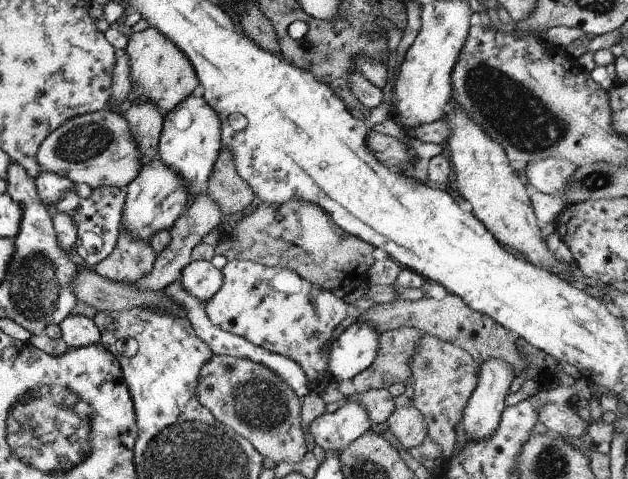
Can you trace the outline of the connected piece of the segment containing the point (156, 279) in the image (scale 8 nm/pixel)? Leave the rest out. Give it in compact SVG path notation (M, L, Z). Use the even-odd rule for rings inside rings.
M204 192L190 200L190 204L184 212L174 221L168 229L169 241L165 249L158 253L152 263L149 273L143 274L133 283L130 283L139 291L160 292L168 283L179 280L181 270L191 261L191 250L200 243L202 236L208 234L212 228L217 228L220 223L219 206Z

